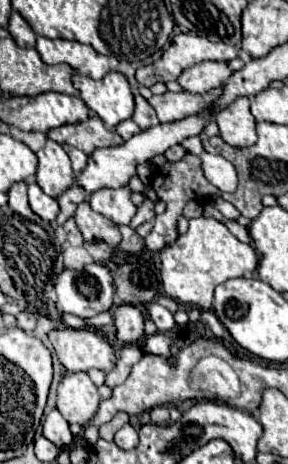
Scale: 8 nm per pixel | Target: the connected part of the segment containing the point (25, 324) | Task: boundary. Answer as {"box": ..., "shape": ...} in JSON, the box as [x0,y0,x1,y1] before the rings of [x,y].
{"box":[18,311,36,333],"shape":[[[28,311],[20,313],[18,315],[18,327],[22,331],[26,331],[26,333],[32,333],[36,329],[36,315],[34,313],[28,313]]]}

